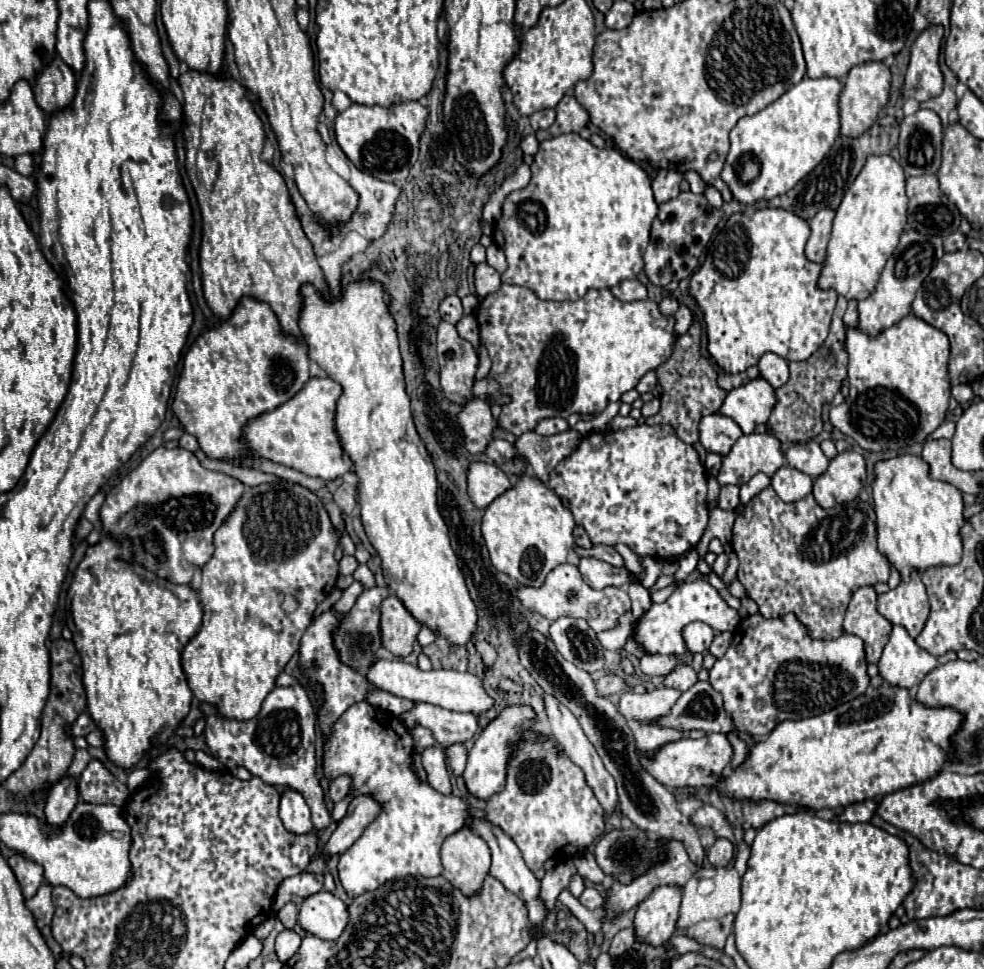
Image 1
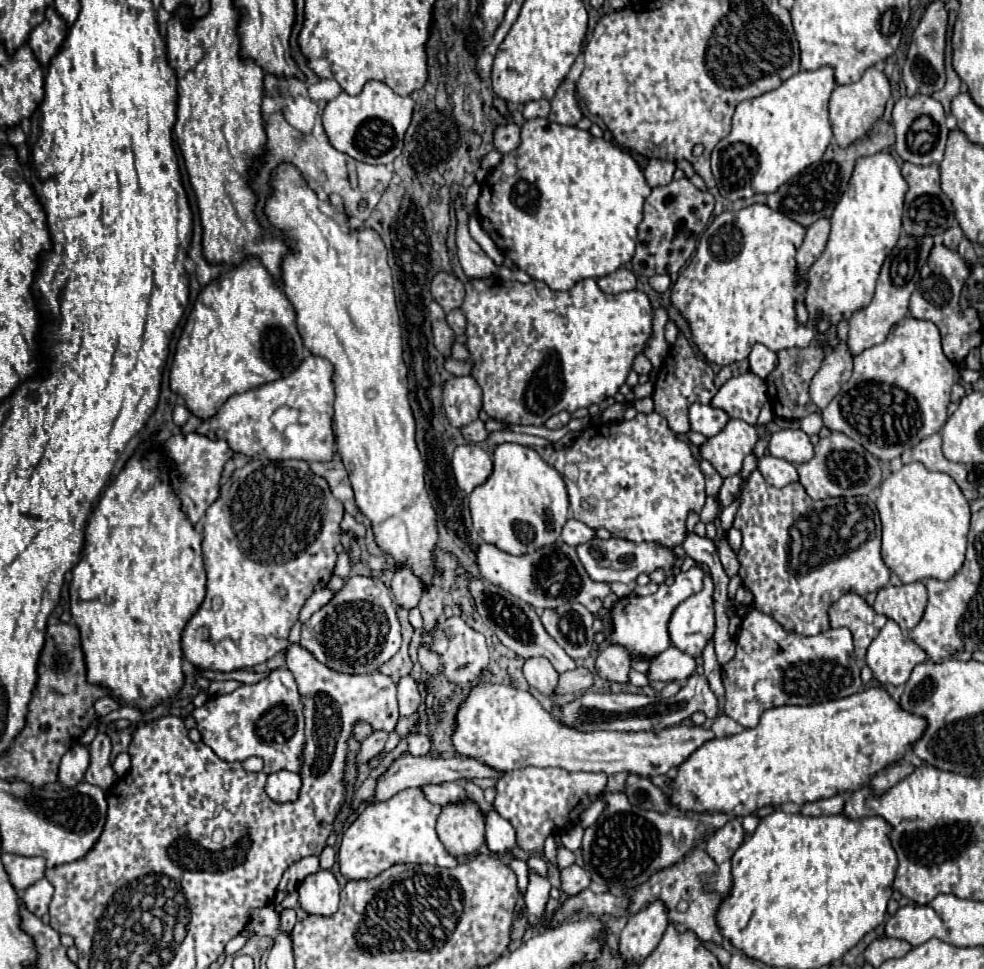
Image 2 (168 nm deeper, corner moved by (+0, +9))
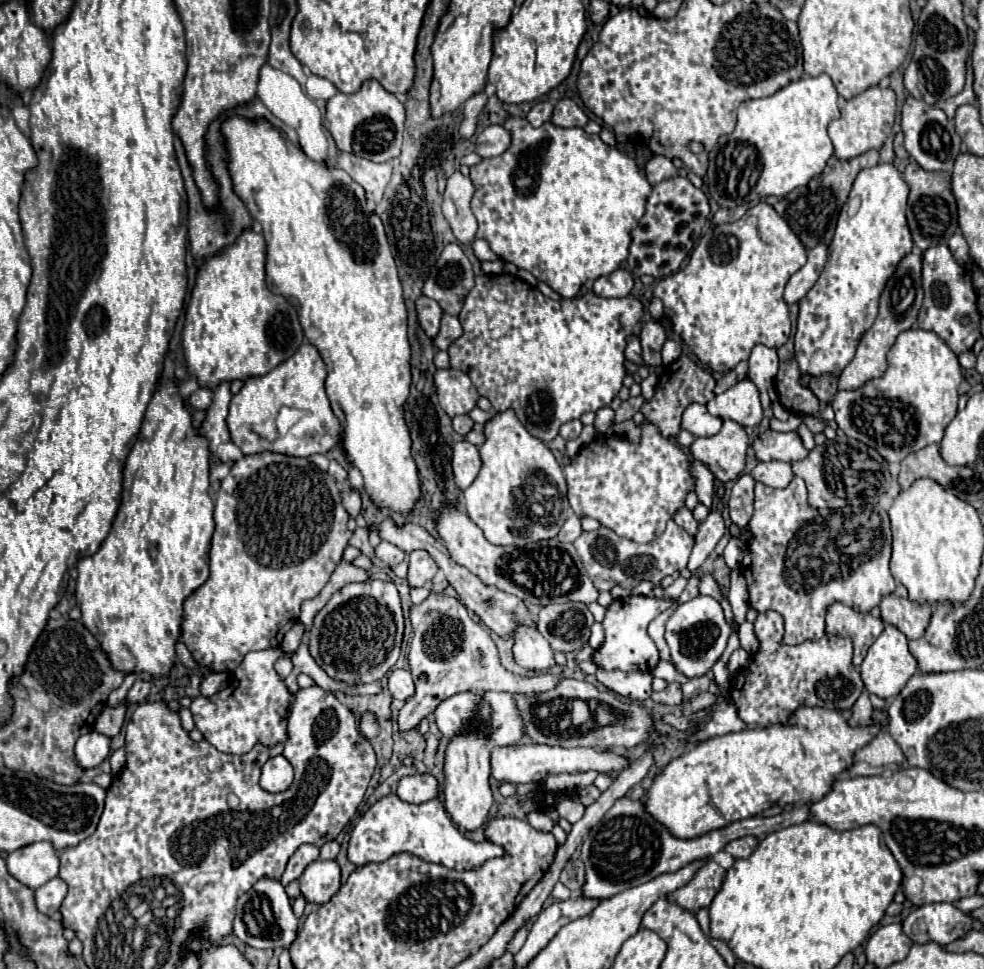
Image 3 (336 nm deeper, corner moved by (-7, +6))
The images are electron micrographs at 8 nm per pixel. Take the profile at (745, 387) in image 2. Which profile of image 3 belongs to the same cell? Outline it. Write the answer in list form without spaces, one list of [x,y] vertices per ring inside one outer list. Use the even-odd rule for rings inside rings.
[[[750,379],[738,381],[728,391],[716,395],[708,403],[708,411],[710,415],[732,419],[742,427],[758,427],[758,423],[762,421],[760,391]]]

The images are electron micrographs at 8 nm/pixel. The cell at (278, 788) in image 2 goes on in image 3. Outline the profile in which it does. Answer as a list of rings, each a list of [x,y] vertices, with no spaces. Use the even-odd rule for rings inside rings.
[[[278,755],[264,763],[260,787],[268,793],[280,793],[292,785],[292,779],[294,779],[294,767],[288,763],[288,759]]]

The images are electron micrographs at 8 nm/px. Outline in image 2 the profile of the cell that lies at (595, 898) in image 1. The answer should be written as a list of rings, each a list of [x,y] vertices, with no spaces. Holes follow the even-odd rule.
[[[573,864],[573,866],[561,870],[561,890],[569,896],[581,892],[581,888],[587,888],[589,884],[591,884],[589,874],[581,866]]]

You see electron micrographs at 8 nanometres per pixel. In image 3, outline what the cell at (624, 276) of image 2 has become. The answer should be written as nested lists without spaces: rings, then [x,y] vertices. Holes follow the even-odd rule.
[[[618,269],[608,277],[600,277],[594,281],[592,289],[600,297],[628,297],[634,287],[632,275],[626,269]]]

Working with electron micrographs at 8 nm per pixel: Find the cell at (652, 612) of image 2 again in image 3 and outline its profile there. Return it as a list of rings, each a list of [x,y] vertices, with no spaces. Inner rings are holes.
[[[692,575],[688,579],[686,589],[682,591],[678,599],[658,599],[658,597],[642,597],[642,595],[630,595],[624,599],[616,599],[608,607],[606,617],[602,621],[606,639],[604,639],[604,645],[594,653],[594,661],[598,663],[598,667],[622,669],[622,671],[654,671],[654,667],[660,661],[660,653],[658,653],[654,639],[648,635],[650,621],[654,621],[662,611],[670,609],[672,605],[680,605],[688,599],[698,597],[700,595],[698,587],[700,587],[700,577]]]

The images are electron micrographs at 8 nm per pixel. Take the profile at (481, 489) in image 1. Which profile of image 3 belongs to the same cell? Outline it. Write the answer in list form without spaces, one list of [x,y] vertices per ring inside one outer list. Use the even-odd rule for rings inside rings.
[[[458,441],[454,445],[452,469],[454,469],[456,485],[462,491],[468,489],[474,483],[476,475],[480,473],[480,453],[478,453],[478,447],[474,447],[468,441]]]

